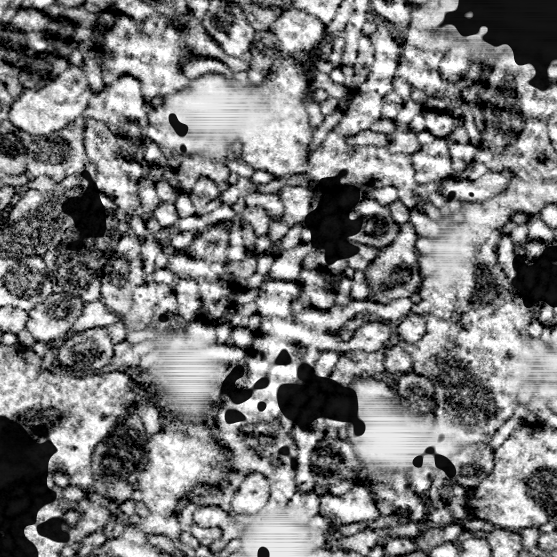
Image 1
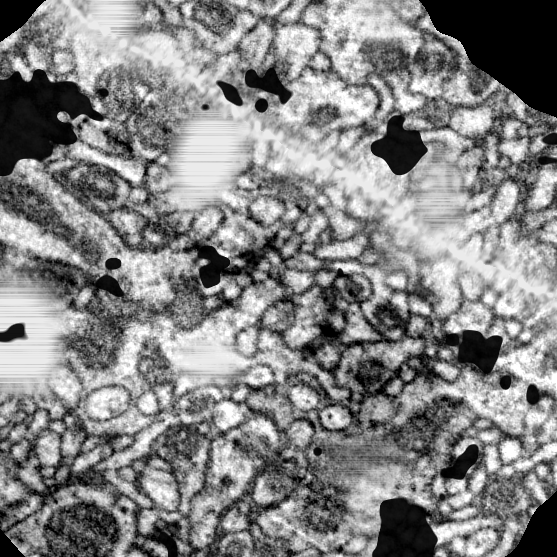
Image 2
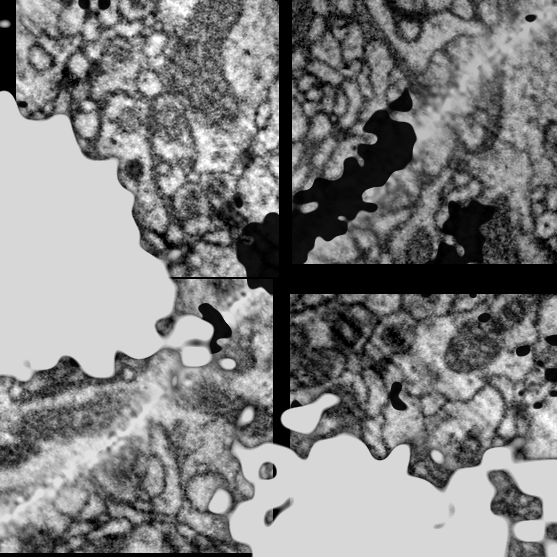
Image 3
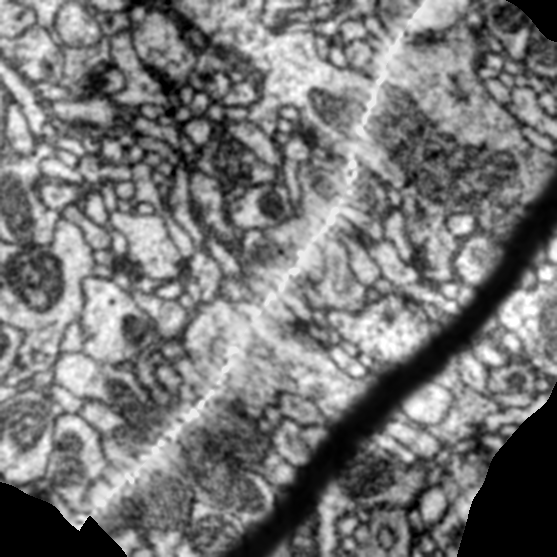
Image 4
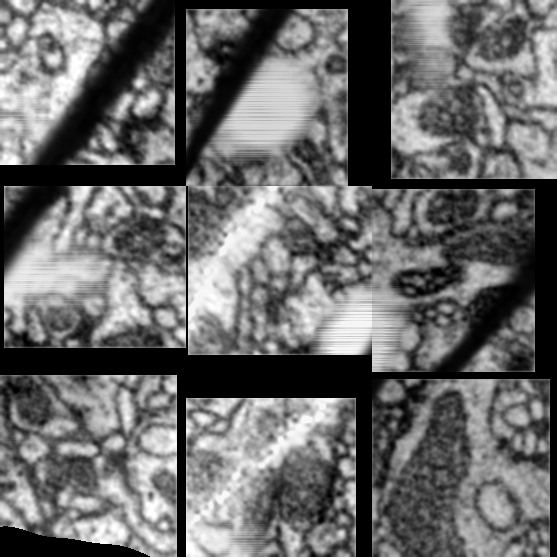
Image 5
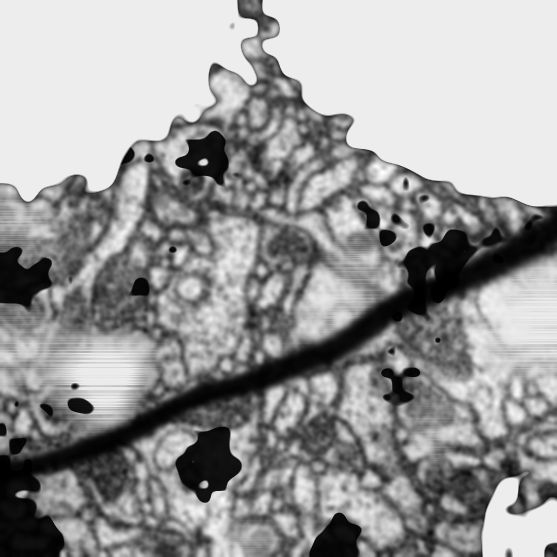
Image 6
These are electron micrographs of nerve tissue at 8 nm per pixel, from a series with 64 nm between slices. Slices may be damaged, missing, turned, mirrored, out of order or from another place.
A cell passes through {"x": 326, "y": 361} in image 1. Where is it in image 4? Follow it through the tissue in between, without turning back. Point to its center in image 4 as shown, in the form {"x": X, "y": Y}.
{"x": 396, "y": 270}

